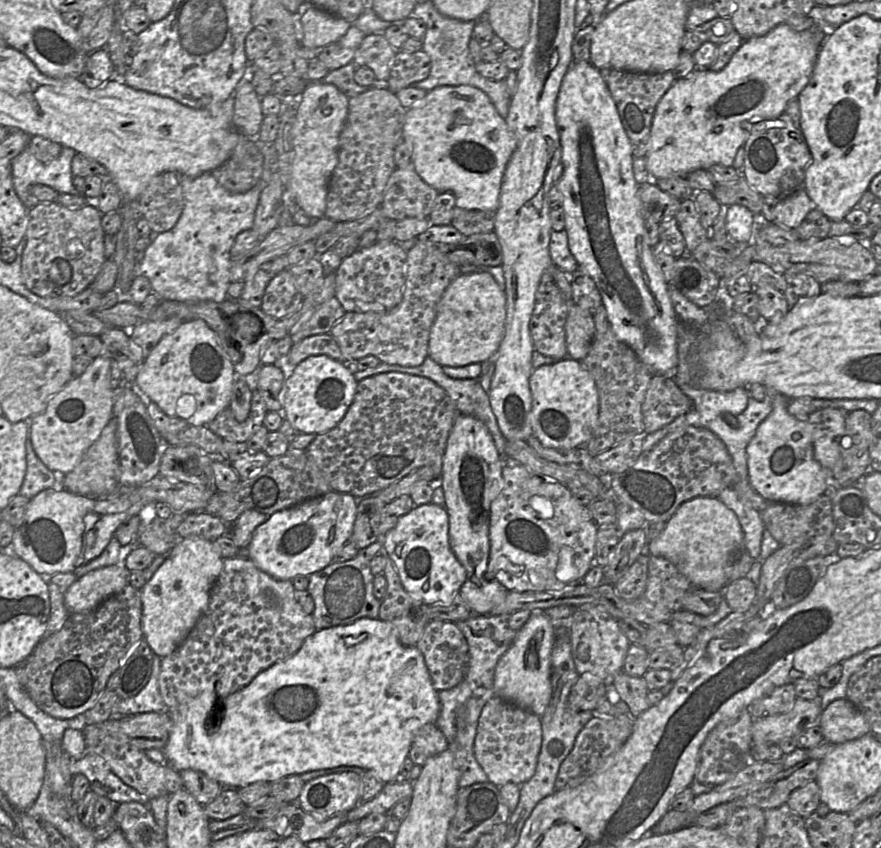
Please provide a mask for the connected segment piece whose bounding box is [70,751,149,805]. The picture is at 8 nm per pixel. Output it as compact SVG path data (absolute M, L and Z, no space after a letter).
M87 751L81 758L72 761L70 772L73 776L83 774L89 781L90 790L97 796L106 797L117 804L139 802L148 805L149 803L146 796L125 784L113 773L107 762L95 753Z

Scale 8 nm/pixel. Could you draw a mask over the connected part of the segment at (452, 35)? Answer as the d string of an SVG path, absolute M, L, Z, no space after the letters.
M431 1L417 2L409 17L418 18L425 24L426 31L421 39L421 50L428 55L431 62L428 77L415 83L412 87L423 89L426 92L439 86L469 85L476 87L489 97L499 115L505 119L511 100L505 80L492 81L482 77L476 71L469 53L468 44L477 21L462 21L446 17L436 9Z

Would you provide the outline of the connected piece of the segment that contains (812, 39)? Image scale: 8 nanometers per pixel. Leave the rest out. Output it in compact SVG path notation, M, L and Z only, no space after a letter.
M780 24L766 35L744 40L723 70L696 69L688 77L677 79L657 104L652 120L650 149L646 156L651 180L685 177L694 170L708 170L716 164L733 166L736 153L748 139L752 125L784 113L788 102L798 97L809 83L818 51L827 35L819 26L814 30L796 31Z

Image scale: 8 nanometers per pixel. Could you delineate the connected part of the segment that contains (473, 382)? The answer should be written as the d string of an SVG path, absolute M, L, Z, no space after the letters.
M427 356L424 362L419 366L400 366L396 364L390 365L386 363L380 363L374 368L368 368L363 371L354 372L353 377L358 383L359 381L367 377L387 372L408 373L411 375L426 377L434 381L438 386L440 386L446 391L446 393L448 394L448 396L453 401L453 403L461 414L474 416L481 420L487 427L489 427L488 429L493 438L497 451L506 463L506 459L508 458L505 453L507 439L503 436L502 432L499 429L497 419L490 405L489 394L482 388L481 384L479 383L479 377L477 379L453 379L447 376L443 372L442 366L432 360L429 356Z

